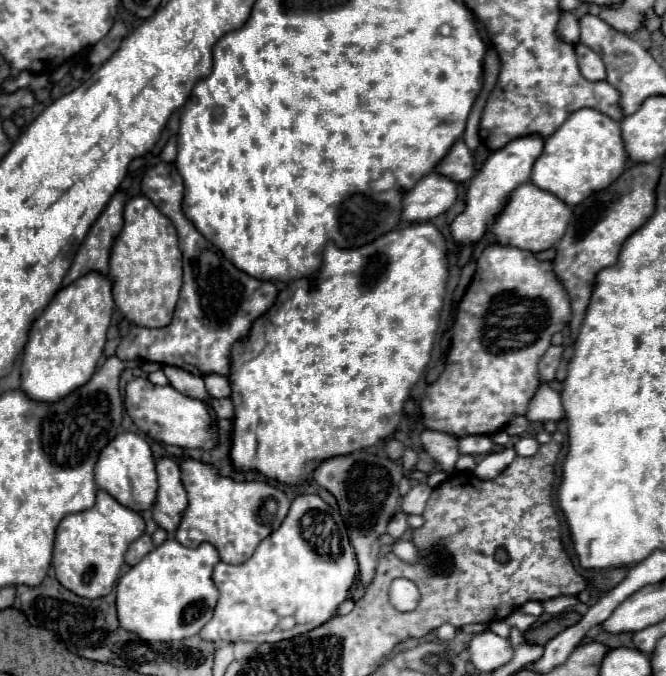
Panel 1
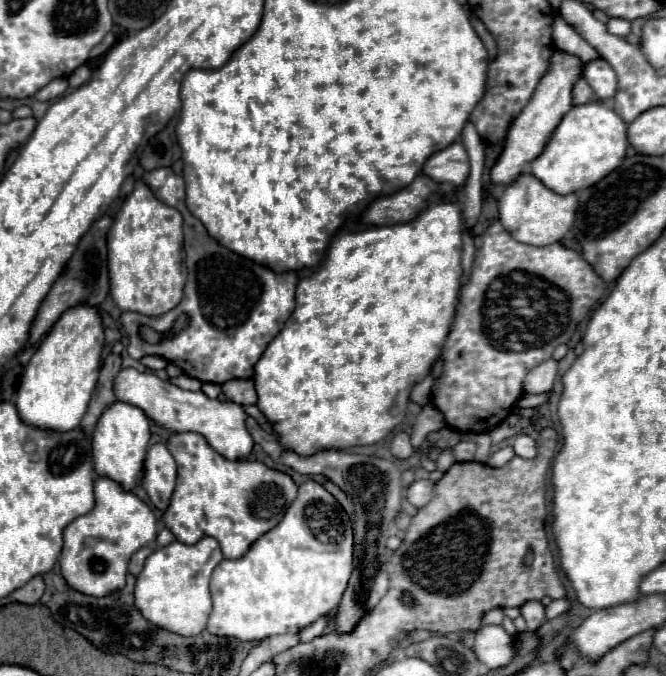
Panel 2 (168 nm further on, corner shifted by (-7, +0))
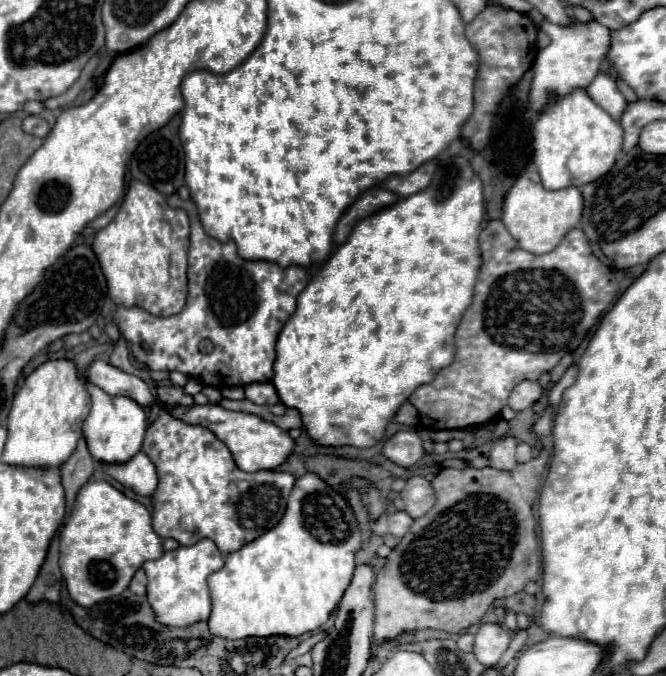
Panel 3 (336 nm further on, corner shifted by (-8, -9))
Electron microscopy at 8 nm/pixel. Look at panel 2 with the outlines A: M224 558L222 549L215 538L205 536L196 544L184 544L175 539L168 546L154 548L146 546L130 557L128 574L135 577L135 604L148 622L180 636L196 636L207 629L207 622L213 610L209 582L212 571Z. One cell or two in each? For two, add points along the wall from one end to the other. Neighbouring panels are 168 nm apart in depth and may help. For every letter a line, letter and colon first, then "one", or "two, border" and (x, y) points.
A: two, border (154, 548), (145, 557), (143, 566), (135, 577)

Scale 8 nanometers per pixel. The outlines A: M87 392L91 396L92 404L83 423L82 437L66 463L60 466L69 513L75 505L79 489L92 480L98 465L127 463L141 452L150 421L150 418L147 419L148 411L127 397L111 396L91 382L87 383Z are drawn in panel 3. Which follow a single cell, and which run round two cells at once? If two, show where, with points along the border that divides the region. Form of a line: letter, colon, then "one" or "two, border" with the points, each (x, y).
A: two, border (83, 435), (88, 453), (97, 465)

